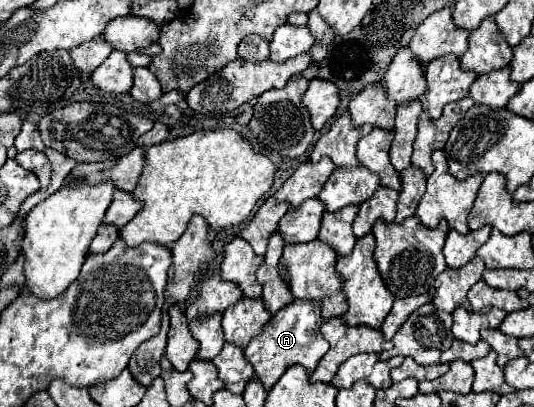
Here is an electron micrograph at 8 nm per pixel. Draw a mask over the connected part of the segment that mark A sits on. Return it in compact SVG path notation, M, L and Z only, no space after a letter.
M294 299L290 305L280 309L280 313L276 313L268 321L268 325L262 329L258 337L250 341L250 345L244 349L244 355L248 363L252 363L254 373L262 381L266 391L270 391L276 385L276 381L284 375L284 371L290 365L302 365L306 371L316 369L318 361L324 357L324 353L330 347L328 341L318 331L320 321L324 319L320 315L320 305L316 305L316 301Z

